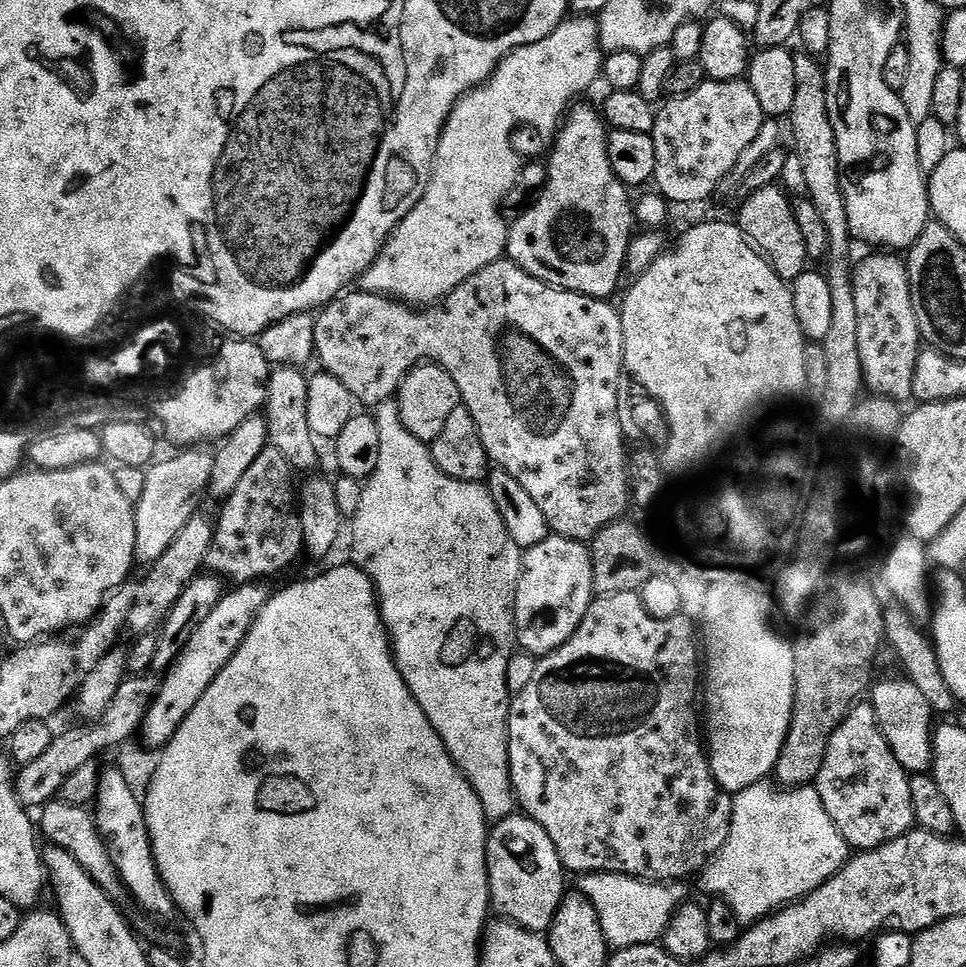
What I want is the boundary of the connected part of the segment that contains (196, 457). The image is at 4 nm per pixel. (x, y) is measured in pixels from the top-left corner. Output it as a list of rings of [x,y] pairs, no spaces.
[[[200,446],[177,451],[169,460],[157,459],[145,471],[146,484],[142,486],[142,498],[134,505],[136,509],[136,559],[150,566],[178,536],[178,530],[186,526],[197,513],[200,495],[208,491],[213,453]]]

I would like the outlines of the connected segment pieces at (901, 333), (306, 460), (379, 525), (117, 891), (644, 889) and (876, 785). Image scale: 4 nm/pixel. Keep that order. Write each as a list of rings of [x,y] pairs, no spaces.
[[[896,254],[868,256],[852,269],[854,307],[858,313],[858,355],[862,358],[864,387],[869,393],[886,396],[897,402],[907,401],[914,390],[914,366],[918,366],[918,354],[922,347],[918,318],[914,314],[914,298],[910,294],[908,266]]]
[[[276,366],[268,374],[268,399],[265,400],[262,415],[268,421],[268,442],[271,447],[286,458],[286,462],[297,473],[311,473],[311,468],[320,460],[320,452],[316,449],[318,440],[313,436],[307,422],[307,375],[303,375],[296,366]]]
[[[395,399],[379,405],[375,409],[374,419],[378,426],[378,466],[374,474],[363,481],[361,501],[357,512],[350,517],[352,524],[352,556],[351,563],[361,568],[372,580],[380,606],[380,616],[384,619],[384,630],[388,634],[390,647],[396,664],[400,667],[406,686],[414,694],[418,706],[430,718],[430,726],[442,738],[450,758],[462,770],[462,774],[470,782],[470,786],[480,795],[484,816],[490,821],[505,820],[517,811],[516,794],[512,790],[510,774],[510,754],[508,753],[508,715],[512,709],[513,697],[508,696],[508,663],[512,660],[512,651],[518,648],[515,614],[515,594],[519,584],[522,550],[510,538],[510,532],[498,514],[498,506],[494,506],[494,498],[488,493],[483,483],[462,482],[442,474],[438,466],[434,466],[434,458],[429,445],[422,443],[406,426],[402,426],[398,406]]]
[[[57,798],[42,808],[38,816],[38,828],[43,839],[48,844],[57,844],[60,848],[65,848],[73,858],[102,886],[105,894],[113,898],[120,898],[125,895],[125,886],[121,883],[120,874],[112,861],[112,855],[108,849],[108,844],[104,841],[104,836],[98,830],[96,817],[87,807],[79,804],[65,804],[63,799]]]
[[[590,872],[581,875],[579,880],[578,891],[590,898],[590,902],[594,902],[594,910],[598,910],[602,930],[608,939],[609,949],[612,950],[657,943],[663,937],[677,908],[686,900],[685,885],[680,882],[649,882],[609,872]]]
[[[861,702],[834,730],[814,787],[849,849],[869,852],[917,827],[912,776],[898,762],[871,703]]]

